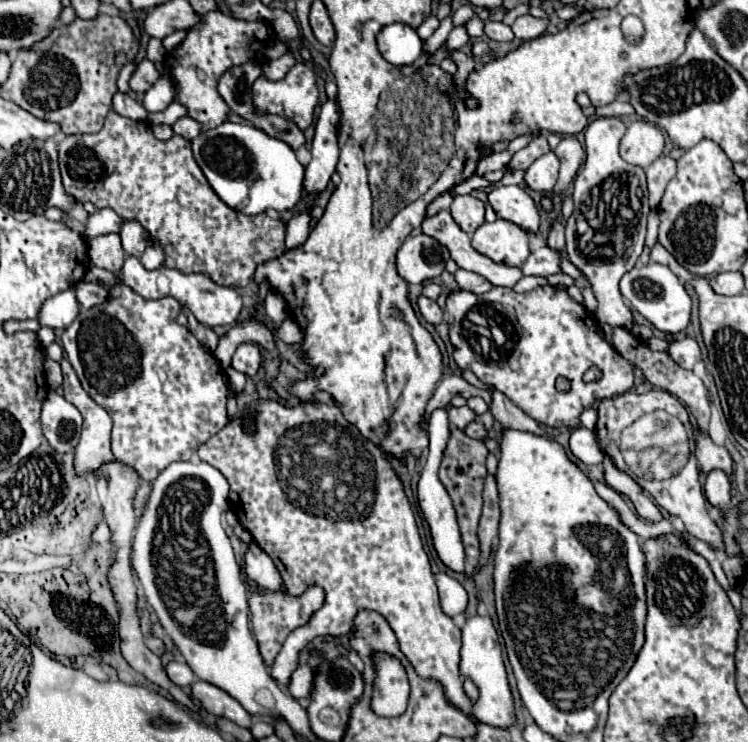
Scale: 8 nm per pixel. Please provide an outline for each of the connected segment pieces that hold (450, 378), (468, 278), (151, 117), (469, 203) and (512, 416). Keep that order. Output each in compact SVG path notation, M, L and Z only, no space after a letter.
M448 372L448 374L444 376L444 380L438 384L432 400L430 400L428 406L426 406L426 418L428 418L428 414L432 414L436 408L446 408L446 404L448 404L454 396L458 396L458 394L464 396L466 400L472 398L472 396L480 396L488 405L491 403L491 396L487 391L480 390L480 388L468 384L460 374L450 374L450 372Z
M456 270L456 282L462 290L468 290L468 292L474 292L474 294L484 294L492 288L492 284L488 284L488 280L484 280L480 274L474 274L474 272L466 272L466 270Z
M172 102L168 108L164 108L164 110L160 110L160 112L154 112L154 114L148 114L148 122L150 122L152 126L156 126L156 124L168 124L168 126L172 126L172 124L174 124L178 118L182 118L182 116L186 116L184 106Z
M454 196L454 202L452 202L452 218L454 222L468 234L472 236L476 232L476 228L480 224L484 224L484 214L486 214L486 208L488 208L488 202L480 200L480 198L474 198L474 196Z
M492 390L492 406L490 406L490 412L494 414L494 418L504 428L522 430L522 432L530 432L530 434L536 434L536 436L546 436L544 430L540 428L540 424L536 420L532 420L528 414L524 414L516 404L512 404L498 390Z

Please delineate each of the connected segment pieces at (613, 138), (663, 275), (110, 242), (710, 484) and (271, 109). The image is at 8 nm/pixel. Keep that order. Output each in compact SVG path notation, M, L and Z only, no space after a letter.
M596 118L586 126L586 162L580 168L580 172L574 180L574 186L594 188L594 186L600 186L606 178L610 178L614 174L630 174L632 172L634 176L638 176L640 186L646 186L644 192L646 192L646 196L648 195L646 177L642 168L624 162L618 154L618 144L620 144L620 138L624 136L624 132L626 132L626 124L620 118Z
M648 262L648 264L634 266L630 272L626 272L622 276L620 292L650 324L654 324L662 332L678 334L690 324L692 300L684 288L684 284L678 280L678 276L664 264Z
M112 234L88 240L88 258L94 266L118 274L120 264L124 264L124 248L120 244L120 236Z
M710 472L704 484L704 492L712 508L716 508L718 512L728 510L732 496L730 496L730 480L728 476L724 476L724 472Z
M294 64L292 70L286 74L284 80L278 82L268 82L262 76L256 80L256 84L252 86L252 96L254 96L254 104L256 108L260 108L262 112L268 114L280 114L286 118L296 120L296 124L304 130L306 126L310 126L312 116L314 116L314 108L318 102L318 88L316 88L316 74L312 68L308 68L306 64Z

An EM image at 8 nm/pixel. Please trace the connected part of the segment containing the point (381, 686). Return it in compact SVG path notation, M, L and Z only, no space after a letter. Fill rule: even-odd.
M386 652L372 656L376 678L370 706L378 716L402 716L408 706L410 684L402 662Z

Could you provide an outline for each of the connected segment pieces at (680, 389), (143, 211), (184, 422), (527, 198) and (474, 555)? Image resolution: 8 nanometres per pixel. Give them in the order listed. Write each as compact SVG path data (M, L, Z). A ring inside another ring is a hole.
M614 328L614 348L626 358L630 360L632 364L636 364L642 372L644 372L644 378L654 386L654 388L660 388L660 390L666 390L670 392L672 396L676 396L680 402L684 402L690 412L694 414L694 418L698 420L698 428L702 432L708 432L708 424L710 424L710 402L706 398L706 386L704 382L694 374L694 372L686 372L684 368L680 368L666 352L652 352L646 344L642 344L642 340L638 340L630 330L624 330L624 328Z
M108 112L100 132L66 136L58 144L58 152L66 194L76 198L80 204L92 202L96 208L112 208L122 220L140 222L150 240L162 246L164 266L168 268L176 268L184 274L208 274L222 286L246 286L260 262L278 258L286 252L284 222L270 218L266 212L246 216L228 208L208 184L206 176L192 158L190 142L182 136L172 136L162 142L152 134L152 126L148 122L138 122L118 116L116 112Z
M106 286L110 298L100 308L80 310L78 318L64 330L62 346L74 366L82 388L102 406L112 422L112 452L120 464L130 466L140 480L152 482L158 472L178 460L192 460L196 448L218 434L226 422L226 382L216 358L196 336L176 322L180 304L174 298L144 300L124 286Z
M494 186L488 192L488 202L494 208L496 216L508 220L522 230L536 234L540 228L540 210L534 204L532 196L518 186Z
M452 426L452 436L450 436L450 442L446 446L442 466L440 466L440 480L442 480L446 492L450 494L452 502L454 502L454 510L456 510L462 542L464 542L464 548L466 548L466 560L468 560L470 566L478 566L480 564L480 550L478 550L476 528L478 528L480 510L482 510L484 478L488 476L486 458L488 458L488 448L484 446L484 442L472 440L464 432L460 432L458 428Z

